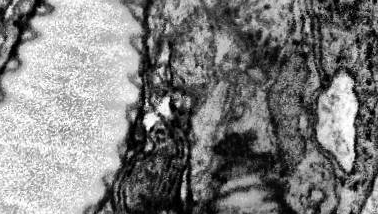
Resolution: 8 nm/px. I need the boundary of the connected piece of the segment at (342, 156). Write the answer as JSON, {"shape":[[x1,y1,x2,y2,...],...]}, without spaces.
{"shape":[[345,69,337,71,337,75,329,81,329,85,319,93,315,107,315,141,325,153,337,159,337,163,347,175,353,173,355,169,355,133,357,133,355,119,359,113,359,99,353,87,355,87,353,75]]}

